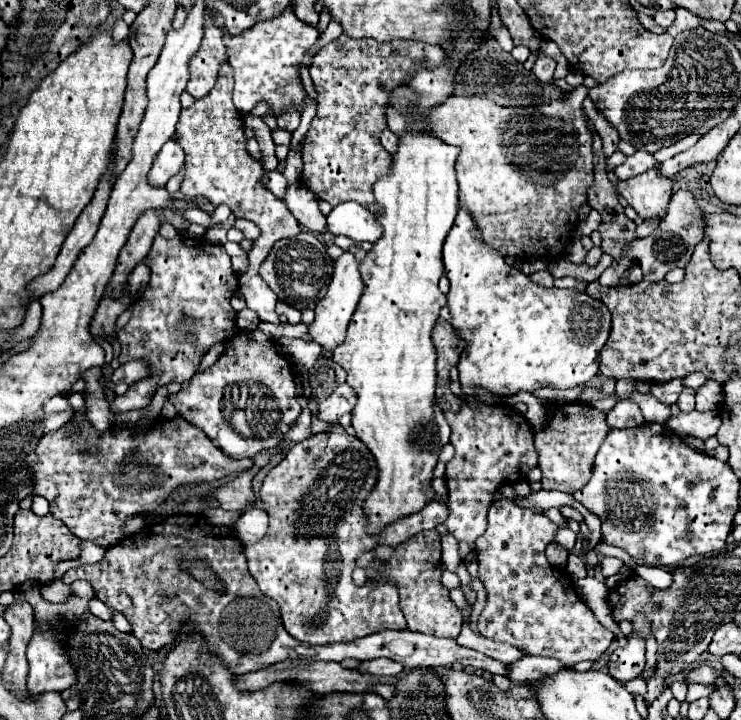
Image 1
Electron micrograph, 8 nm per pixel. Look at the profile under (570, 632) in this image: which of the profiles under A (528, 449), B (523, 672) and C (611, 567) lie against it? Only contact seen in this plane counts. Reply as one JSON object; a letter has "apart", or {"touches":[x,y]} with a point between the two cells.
{"A":{"touches":[486,526]},"B":{"touches":[546,657]},"C":"apart"}

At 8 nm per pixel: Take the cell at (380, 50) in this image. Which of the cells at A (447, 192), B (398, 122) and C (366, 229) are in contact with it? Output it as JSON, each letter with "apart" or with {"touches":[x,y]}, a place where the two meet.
{"A":{"touches":[376,183]},"B":{"touches":[385,115]},"C":{"touches":[358,204]}}

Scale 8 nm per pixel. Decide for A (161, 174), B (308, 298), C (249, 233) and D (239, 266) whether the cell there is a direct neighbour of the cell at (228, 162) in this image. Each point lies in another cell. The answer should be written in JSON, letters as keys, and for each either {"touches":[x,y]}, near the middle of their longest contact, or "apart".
{"A":{"touches":[181,149]},"B":{"touches":[265,259]},"C":{"touches":[253,223]},"D":{"touches":[247,267]}}

